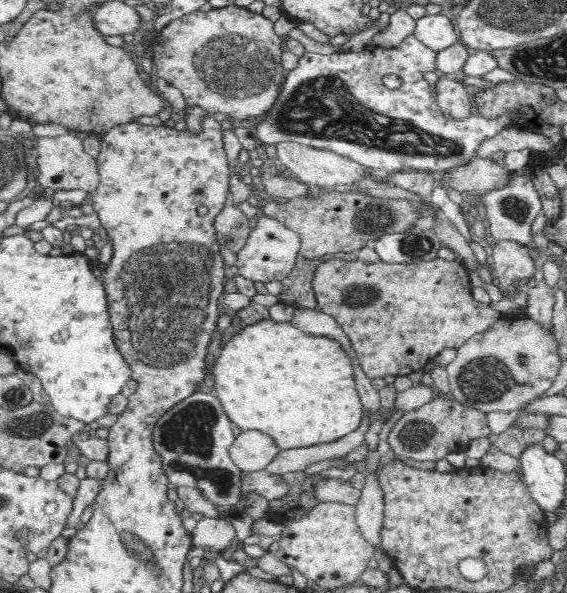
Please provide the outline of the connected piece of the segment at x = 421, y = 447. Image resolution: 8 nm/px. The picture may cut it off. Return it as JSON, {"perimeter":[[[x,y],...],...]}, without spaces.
{"perimeter":[[[439,395],[437,399],[408,411],[391,425],[388,442],[395,454],[421,462],[437,462],[451,452],[464,451],[473,439],[486,437],[490,432],[486,413],[467,407],[453,397]]]}

